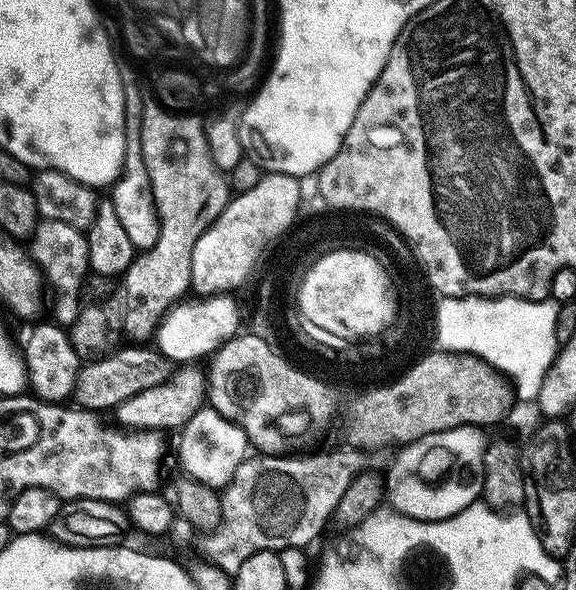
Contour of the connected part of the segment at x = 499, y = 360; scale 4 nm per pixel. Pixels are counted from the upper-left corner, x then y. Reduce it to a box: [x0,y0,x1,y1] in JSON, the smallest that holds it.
[440,295,559,400]

